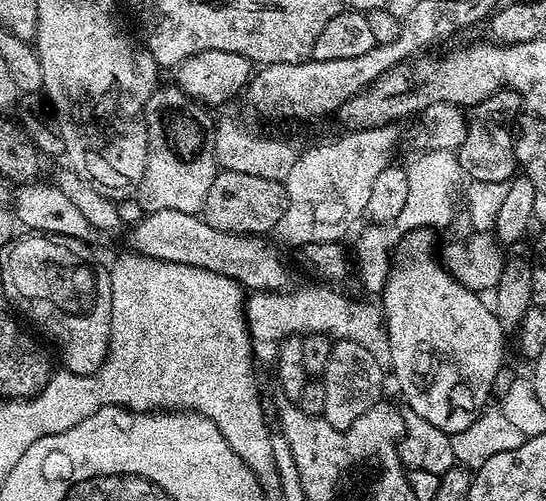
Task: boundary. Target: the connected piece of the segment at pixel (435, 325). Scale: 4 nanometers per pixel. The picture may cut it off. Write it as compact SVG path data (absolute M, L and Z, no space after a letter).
M426 227L424 229L410 229L400 241L397 242L395 252L391 257L391 268L389 277L385 280L385 287L379 294L379 305L384 312L384 325L390 337L391 354L393 369L391 372L393 378L397 380L397 385L401 388L401 393L405 396L405 405L411 411L415 411L415 415L419 415L423 419L427 419L427 423L432 423L433 426L439 427L439 431L447 434L458 433L463 431L466 427L471 427L471 423L475 423L475 419L479 419L479 415L484 413L487 406L490 404L489 397L494 396L493 384L495 377L503 368L501 361L505 357L505 337L507 331L499 323L499 319L493 313L492 308L488 304L485 305L480 301L478 294L472 289L463 287L453 278L453 275L446 271L444 265L435 256L435 249L433 253L433 233L432 228Z

